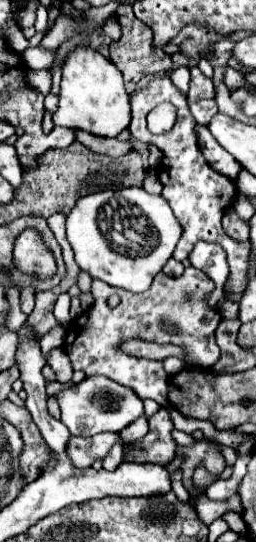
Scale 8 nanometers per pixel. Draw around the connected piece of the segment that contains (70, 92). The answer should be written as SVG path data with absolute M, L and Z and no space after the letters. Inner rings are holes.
M76 47L66 57L62 65L62 83L58 97L60 103L54 111L54 125L88 131L98 137L116 137L130 125L132 109L128 103L128 93L124 89L122 73L110 59L90 47Z

